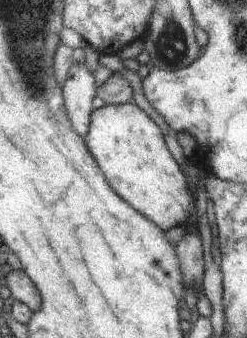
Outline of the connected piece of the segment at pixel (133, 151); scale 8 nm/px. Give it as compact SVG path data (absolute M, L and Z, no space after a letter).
M135 102L105 104L93 110L90 118L90 132L85 140L112 188L166 231L186 224L195 214L196 200L184 172L166 146L160 126Z

